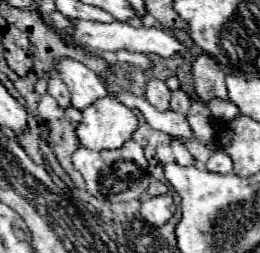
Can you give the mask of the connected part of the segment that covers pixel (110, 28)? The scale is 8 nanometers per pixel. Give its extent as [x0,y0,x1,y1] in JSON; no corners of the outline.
[69,19,185,57]

